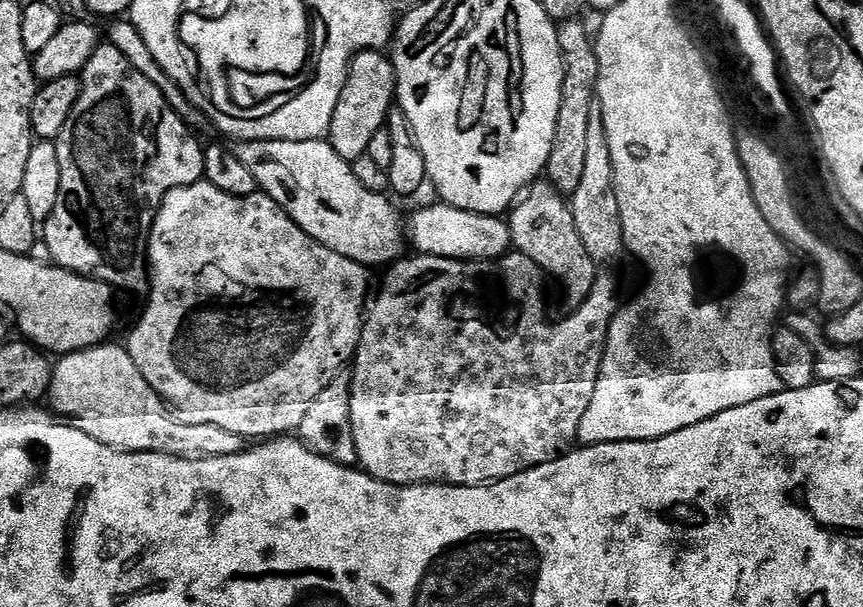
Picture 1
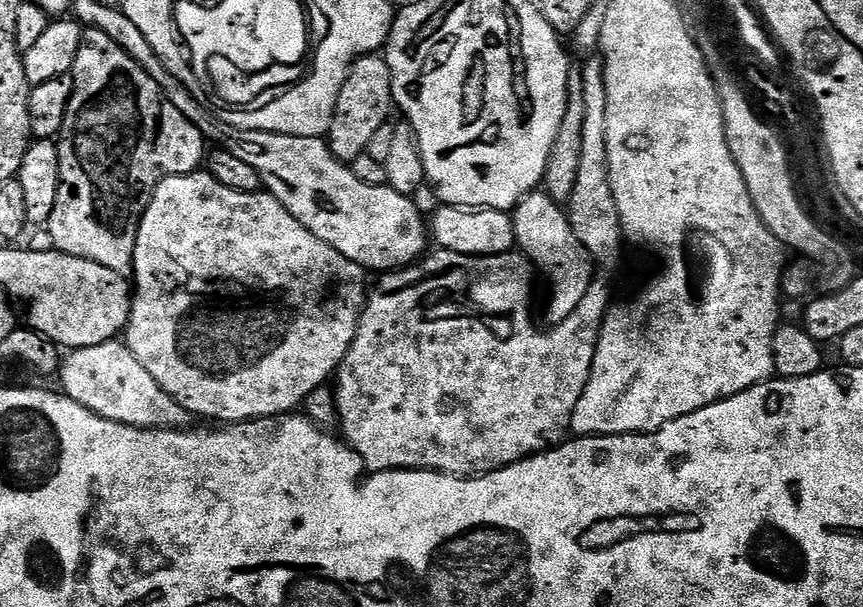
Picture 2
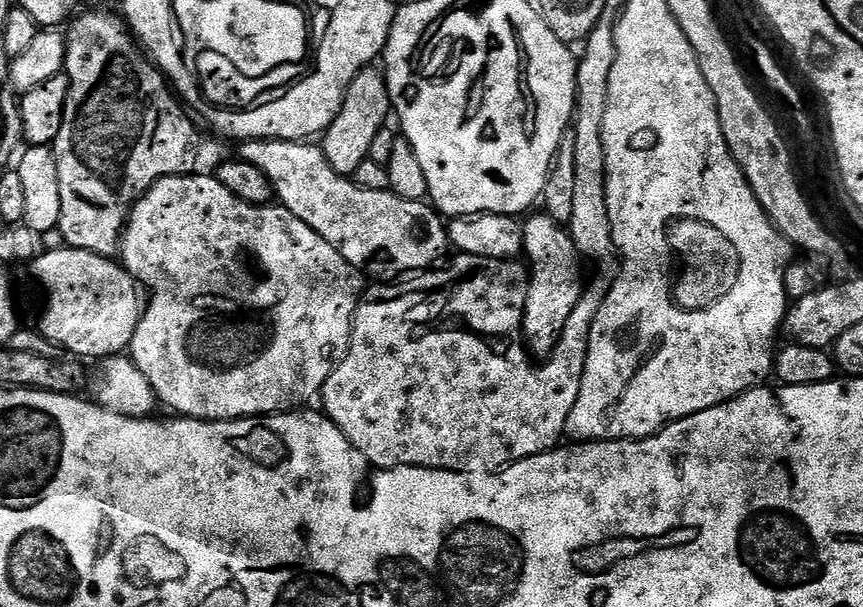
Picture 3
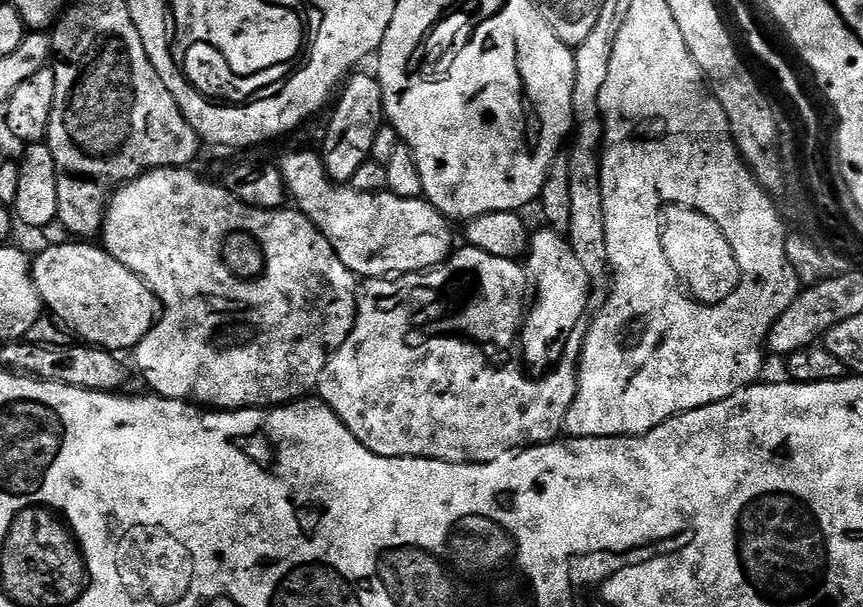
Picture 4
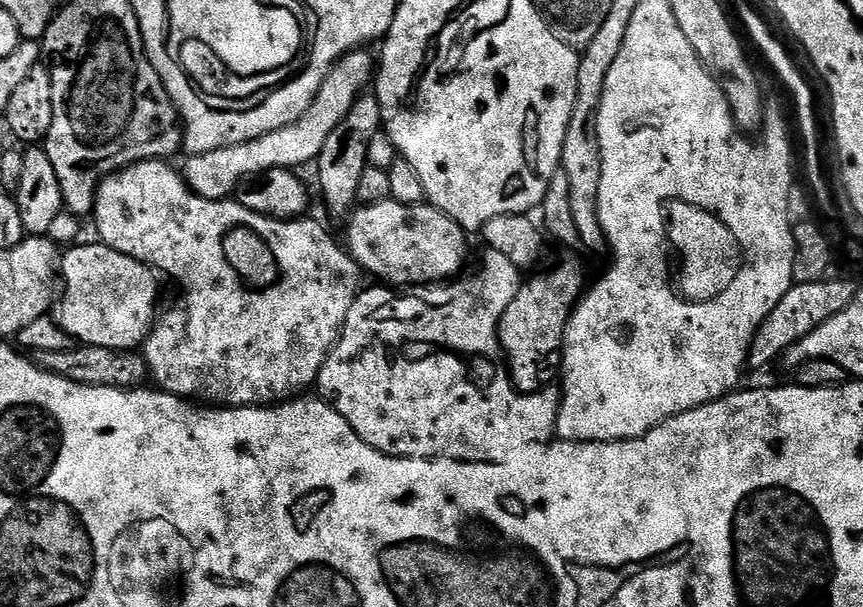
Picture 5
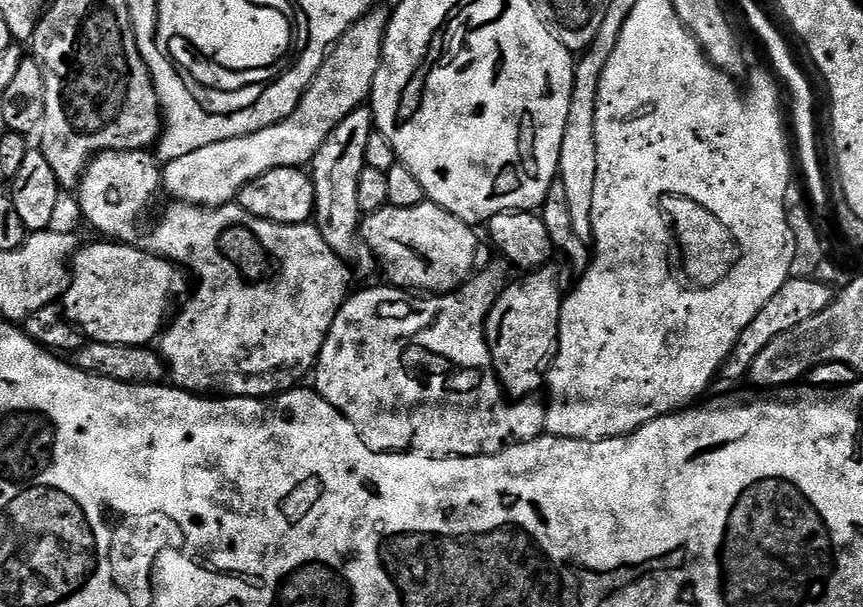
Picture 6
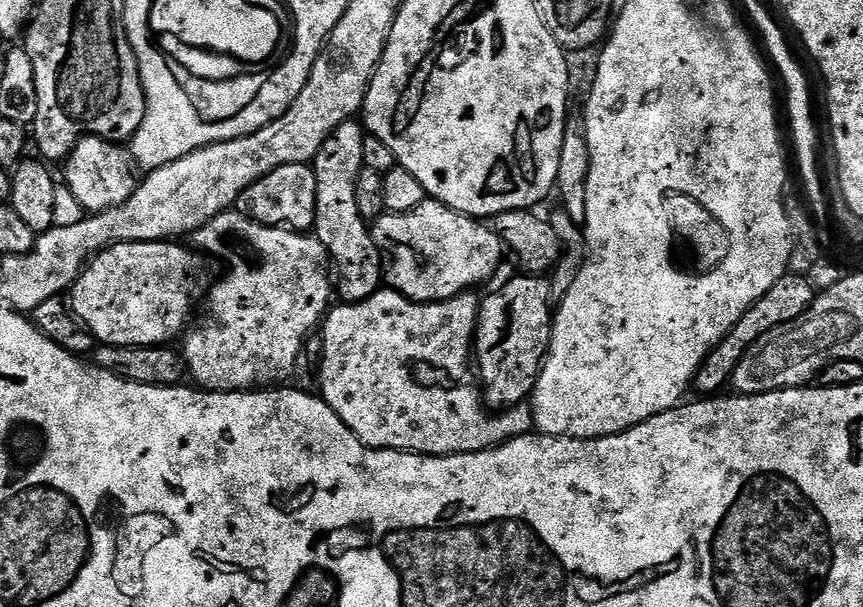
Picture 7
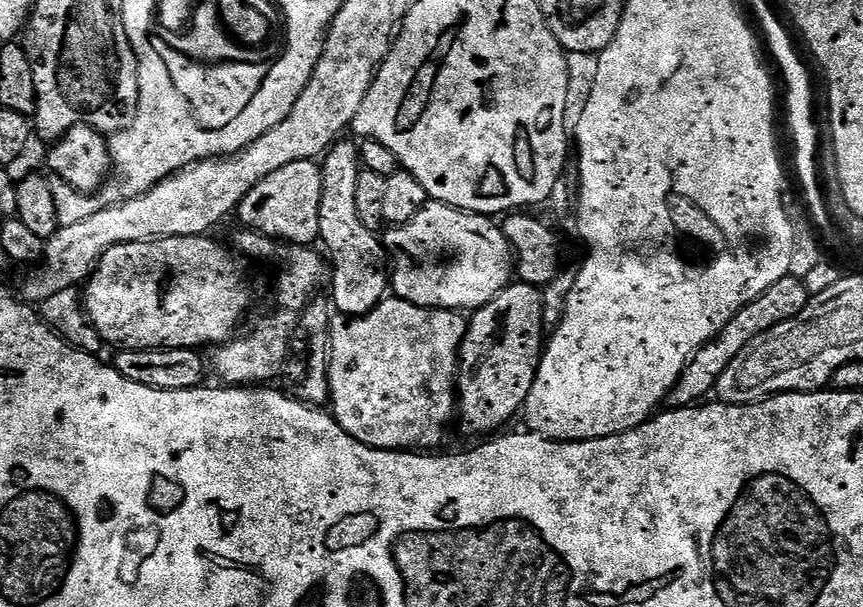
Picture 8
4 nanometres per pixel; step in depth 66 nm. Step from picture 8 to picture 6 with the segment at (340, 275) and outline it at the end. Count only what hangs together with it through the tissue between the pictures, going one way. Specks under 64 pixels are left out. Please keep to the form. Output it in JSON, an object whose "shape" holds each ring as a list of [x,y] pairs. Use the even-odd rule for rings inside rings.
{"shape":[[[371,107],[355,108],[322,142],[318,154],[314,154],[310,165],[310,175],[314,194],[316,195],[316,211],[314,223],[316,229],[326,238],[326,246],[342,258],[354,273],[357,281],[364,280],[372,271],[377,271],[376,258],[360,237],[362,211],[360,212],[360,179],[366,173],[366,142],[374,131]]]}

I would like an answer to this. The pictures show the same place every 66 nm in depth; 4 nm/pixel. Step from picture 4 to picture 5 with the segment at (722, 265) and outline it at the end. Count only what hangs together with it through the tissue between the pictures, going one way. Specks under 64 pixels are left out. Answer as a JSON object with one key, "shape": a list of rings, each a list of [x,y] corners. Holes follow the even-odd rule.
{"shape":[[[672,200],[664,202],[666,212],[670,214],[672,224],[672,242],[676,252],[684,258],[684,290],[690,296],[706,298],[720,292],[726,284],[740,280],[742,270],[734,260],[734,245],[730,242],[728,232],[716,222],[714,216],[706,216],[706,210],[700,208],[693,200]]]}

